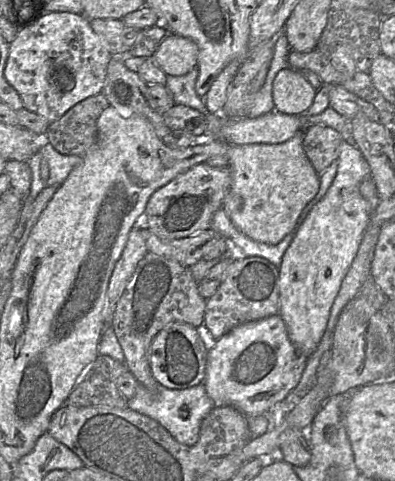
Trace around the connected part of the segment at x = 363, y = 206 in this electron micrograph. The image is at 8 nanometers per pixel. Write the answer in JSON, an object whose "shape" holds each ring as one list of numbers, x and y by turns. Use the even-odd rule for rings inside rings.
{"shape":[[342,141,337,159,336,176,324,197,311,209,289,247,279,267,279,315,284,321,292,344,306,357,318,347,326,329,332,305,338,295,344,275,353,262,372,215,371,204,361,195,360,184,371,177,371,168,357,146]]}

